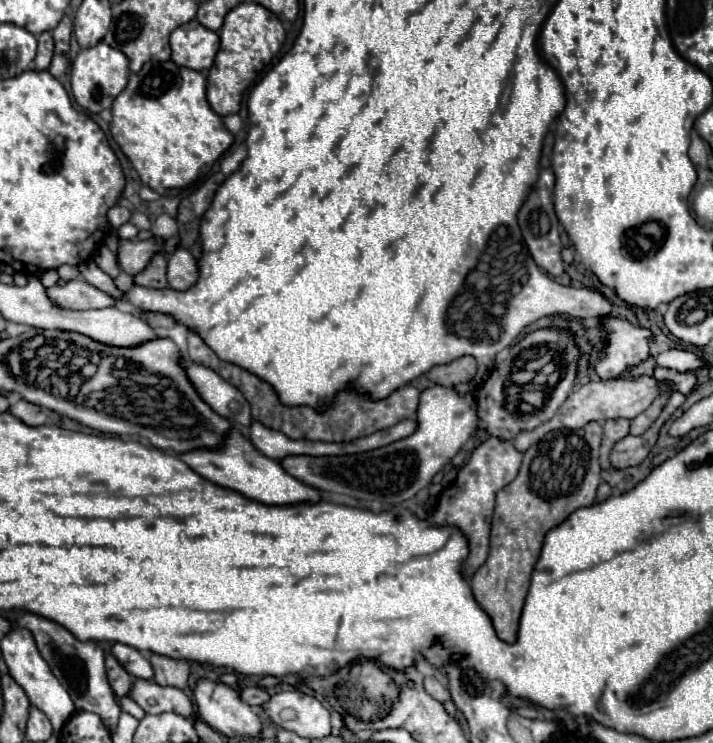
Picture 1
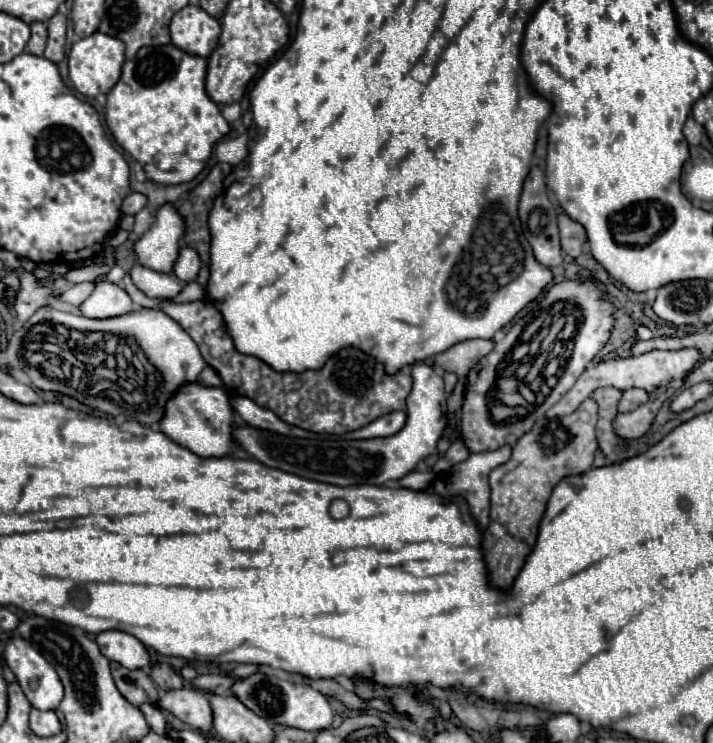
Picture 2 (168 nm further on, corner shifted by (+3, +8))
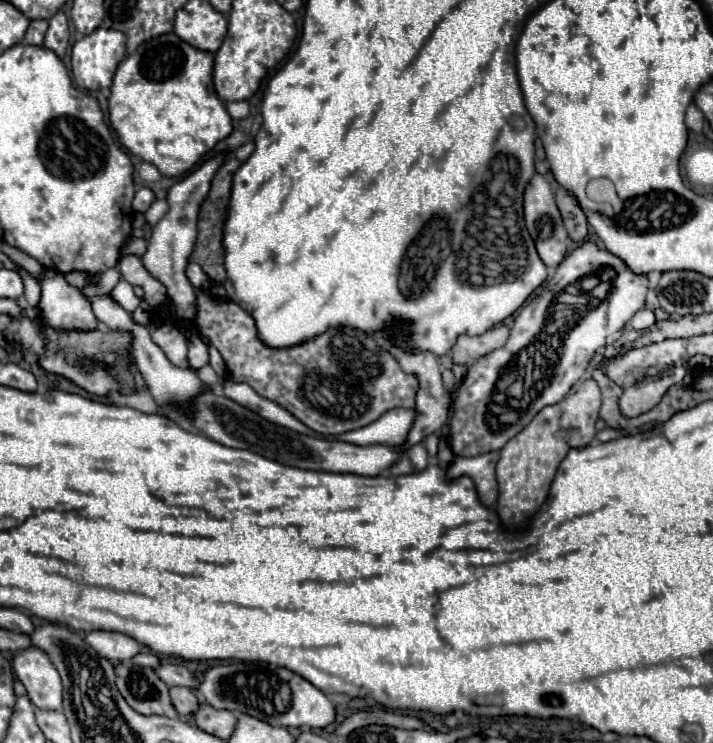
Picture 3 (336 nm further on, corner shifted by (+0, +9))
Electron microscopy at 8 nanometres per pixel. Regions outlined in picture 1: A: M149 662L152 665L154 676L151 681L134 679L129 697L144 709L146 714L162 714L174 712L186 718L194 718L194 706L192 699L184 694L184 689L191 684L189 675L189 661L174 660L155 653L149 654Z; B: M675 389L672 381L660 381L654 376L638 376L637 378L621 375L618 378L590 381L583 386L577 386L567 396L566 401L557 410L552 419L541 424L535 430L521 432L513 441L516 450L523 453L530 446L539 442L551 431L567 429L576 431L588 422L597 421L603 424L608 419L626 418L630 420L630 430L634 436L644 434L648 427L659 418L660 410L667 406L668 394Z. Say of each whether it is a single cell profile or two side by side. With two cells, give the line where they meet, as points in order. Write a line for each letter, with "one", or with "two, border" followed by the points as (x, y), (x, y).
A: two, border (152, 681), (160, 685), (179, 687), (183, 691)
B: two, border (667, 395), (659, 395), (645, 409), (629, 419)

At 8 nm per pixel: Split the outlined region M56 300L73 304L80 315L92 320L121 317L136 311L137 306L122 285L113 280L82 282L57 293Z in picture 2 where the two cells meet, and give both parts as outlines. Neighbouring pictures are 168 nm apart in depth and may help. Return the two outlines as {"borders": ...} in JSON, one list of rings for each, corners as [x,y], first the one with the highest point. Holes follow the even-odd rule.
{"borders":[[[[103,279],[97,280],[93,292],[76,308],[80,315],[92,320],[121,317],[136,310],[137,306],[119,282]]],[[[87,281],[71,285],[67,290],[64,290],[64,292],[57,293],[56,300],[65,300],[65,302],[73,304],[73,309],[76,309],[93,292],[96,283],[97,281]]]]}

